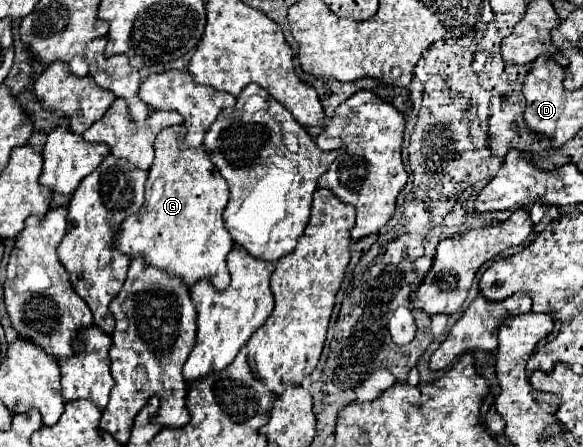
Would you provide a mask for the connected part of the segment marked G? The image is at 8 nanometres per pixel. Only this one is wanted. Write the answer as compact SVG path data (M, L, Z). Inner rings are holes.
M182 124L164 128L156 136L156 158L146 180L146 202L136 214L122 222L120 232L116 232L114 248L126 252L130 258L144 254L150 266L180 276L186 286L208 278L212 286L224 290L230 280L226 256L234 246L222 224L228 184L210 162L206 146L184 150L180 148L180 136L186 136L186 126Z

